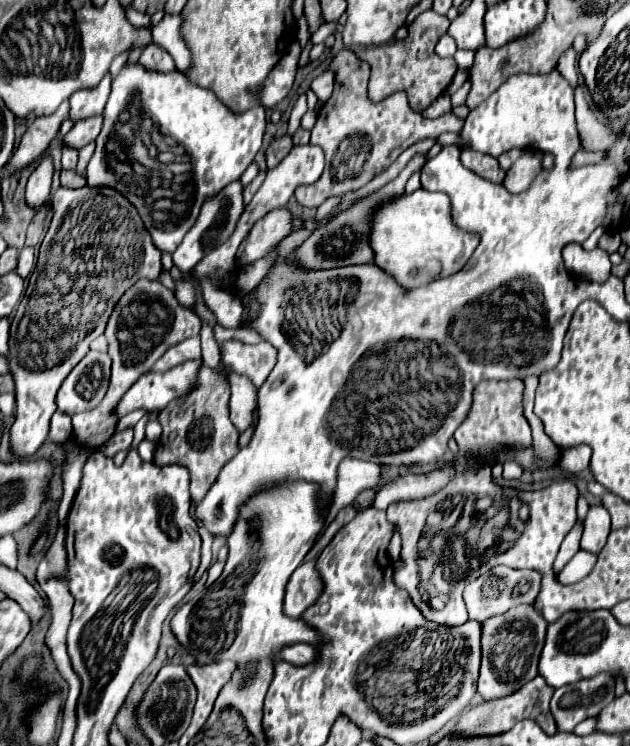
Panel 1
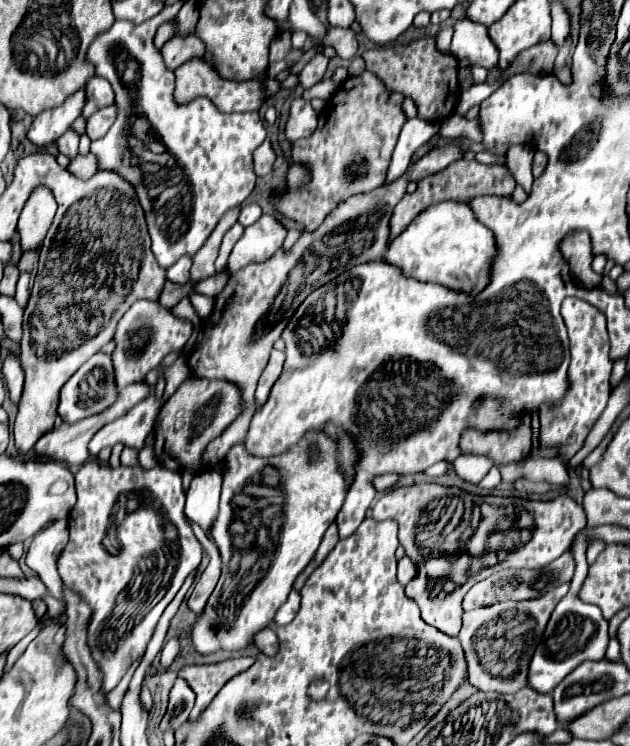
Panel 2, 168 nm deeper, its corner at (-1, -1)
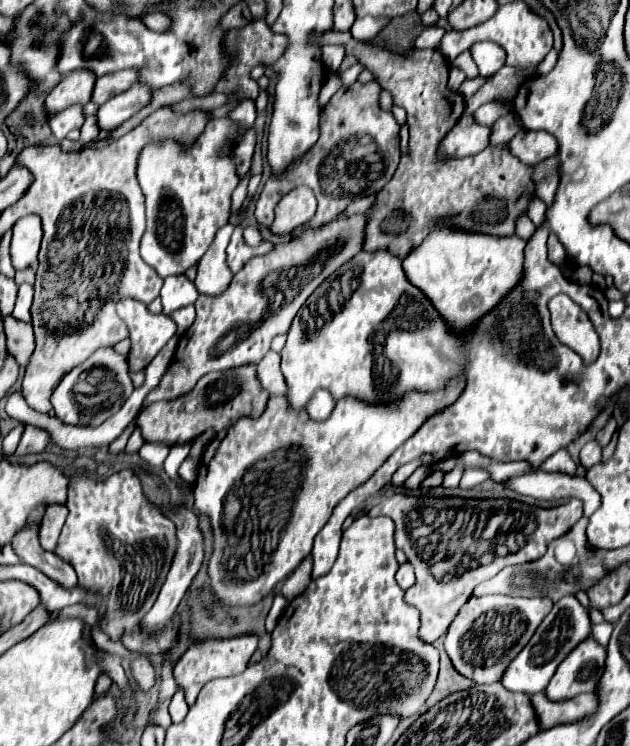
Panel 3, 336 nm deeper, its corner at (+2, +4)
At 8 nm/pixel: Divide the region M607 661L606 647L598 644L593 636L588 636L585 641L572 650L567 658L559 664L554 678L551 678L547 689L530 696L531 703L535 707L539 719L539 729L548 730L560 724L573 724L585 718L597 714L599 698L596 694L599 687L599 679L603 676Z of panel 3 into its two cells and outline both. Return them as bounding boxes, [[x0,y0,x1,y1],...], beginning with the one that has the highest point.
[[545,635,606,702],[530,691,599,730]]

